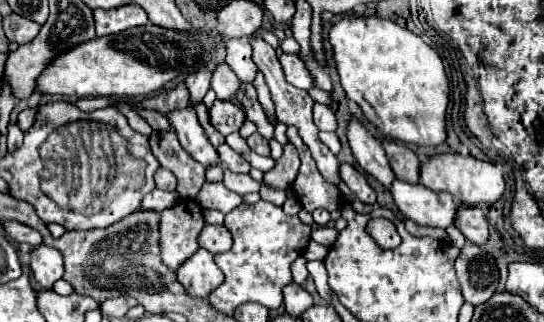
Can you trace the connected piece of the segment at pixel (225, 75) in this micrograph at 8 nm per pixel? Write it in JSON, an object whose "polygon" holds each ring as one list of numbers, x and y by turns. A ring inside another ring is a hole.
{"polygon":[[223,62,223,64,219,64,219,66,213,70,211,88,215,90,217,98,221,98,221,100,227,100,229,96,237,94,239,86,241,86,239,78,235,76,235,72,233,72,233,70,231,70,231,68,229,68,225,62]]}

